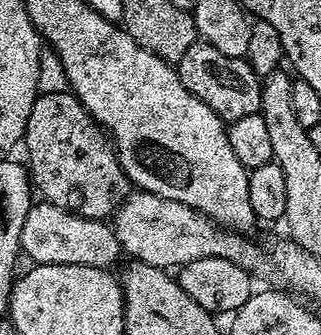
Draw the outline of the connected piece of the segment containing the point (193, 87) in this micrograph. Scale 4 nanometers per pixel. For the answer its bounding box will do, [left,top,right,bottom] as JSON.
[175,42,263,122]

